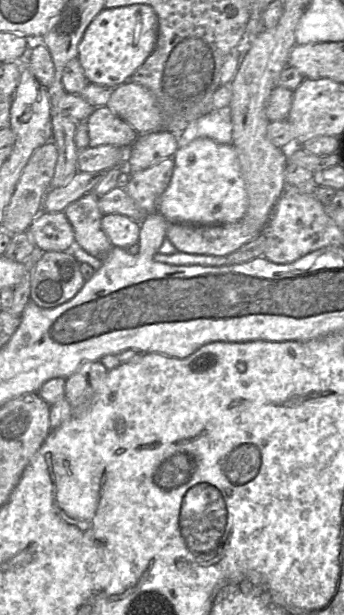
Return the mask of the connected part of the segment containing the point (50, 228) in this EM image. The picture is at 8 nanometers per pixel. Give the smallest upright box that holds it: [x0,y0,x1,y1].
[28,211,75,252]

